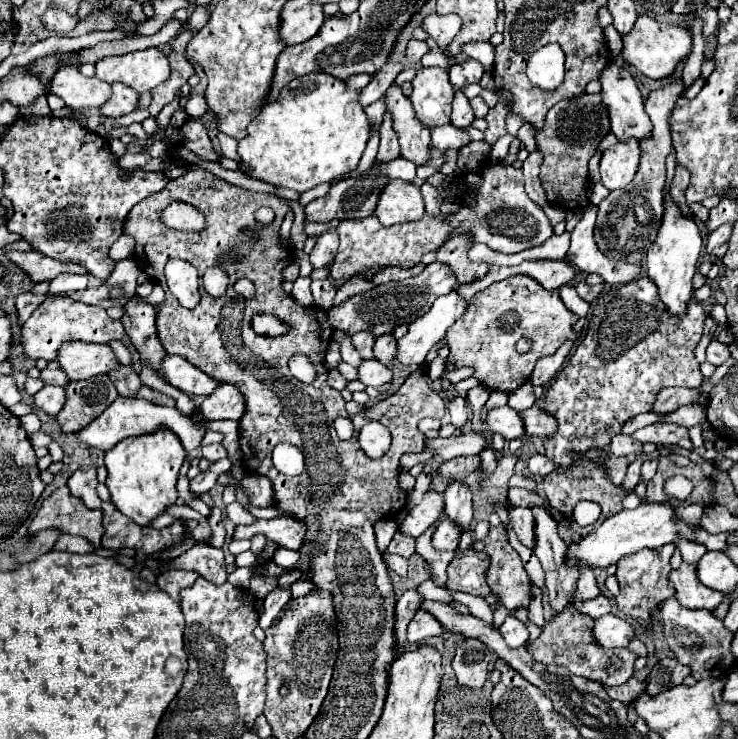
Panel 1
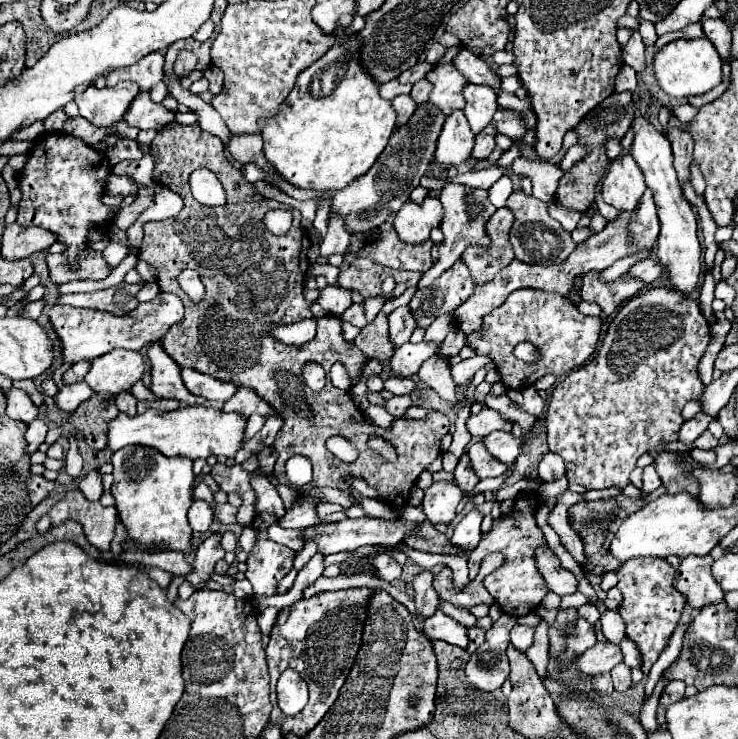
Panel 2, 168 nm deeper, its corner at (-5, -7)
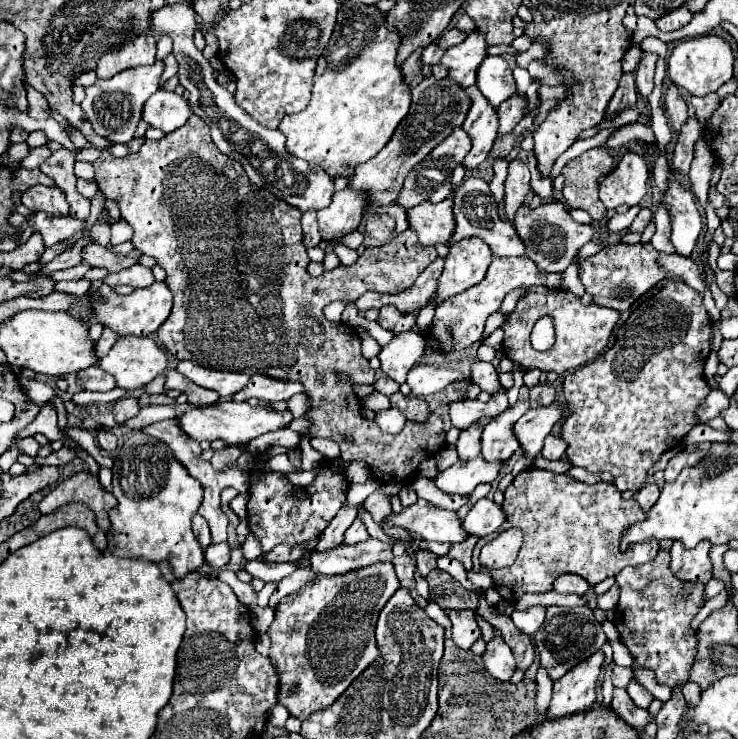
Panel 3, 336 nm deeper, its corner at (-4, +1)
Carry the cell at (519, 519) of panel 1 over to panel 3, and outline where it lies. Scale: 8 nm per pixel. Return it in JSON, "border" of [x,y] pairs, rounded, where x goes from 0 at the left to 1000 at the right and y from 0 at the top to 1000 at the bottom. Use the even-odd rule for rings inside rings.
{"border":[[[759,777],[751,788],[751,798],[762,801],[762,804],[786,804],[786,806],[791,806],[797,793],[799,790],[789,779],[780,779],[780,777]]]}

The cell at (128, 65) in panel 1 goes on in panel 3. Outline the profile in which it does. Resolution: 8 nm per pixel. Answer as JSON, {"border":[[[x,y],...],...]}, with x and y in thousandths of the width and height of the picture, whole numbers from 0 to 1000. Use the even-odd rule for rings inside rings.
{"border":[[[190,49],[184,60],[168,60],[163,70],[154,70],[152,76],[138,76],[130,97],[133,97],[133,106],[152,106],[165,95],[198,89],[209,84],[211,84],[211,51]]]}

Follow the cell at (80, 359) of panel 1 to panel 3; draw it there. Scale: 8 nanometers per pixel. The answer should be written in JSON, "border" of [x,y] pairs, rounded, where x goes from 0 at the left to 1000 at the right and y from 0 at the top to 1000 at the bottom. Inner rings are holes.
{"border":[[[163,457],[133,495],[154,509],[157,522],[184,528],[206,517],[225,498],[225,479],[206,457]]]}

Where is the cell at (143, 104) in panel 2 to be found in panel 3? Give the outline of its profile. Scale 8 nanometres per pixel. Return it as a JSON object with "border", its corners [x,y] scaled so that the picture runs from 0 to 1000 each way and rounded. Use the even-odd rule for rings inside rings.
{"border":[[[214,122],[195,141],[192,162],[209,173],[217,173],[220,179],[236,179],[255,162],[257,154],[260,152],[255,146],[255,138],[247,130],[236,124]]]}

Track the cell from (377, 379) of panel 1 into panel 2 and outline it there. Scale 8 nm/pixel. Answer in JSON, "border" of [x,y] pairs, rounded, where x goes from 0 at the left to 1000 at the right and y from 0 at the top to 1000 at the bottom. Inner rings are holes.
{"border":[[[541,509],[524,512],[522,525],[530,528],[533,533],[557,533],[560,528],[565,528],[565,522],[562,522],[562,517],[557,512],[541,512]]]}

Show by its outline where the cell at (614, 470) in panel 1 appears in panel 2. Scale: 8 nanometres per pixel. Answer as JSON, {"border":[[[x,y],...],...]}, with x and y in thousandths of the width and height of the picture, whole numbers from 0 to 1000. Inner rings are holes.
{"border":[[[901,387],[877,390],[877,392],[871,392],[869,398],[863,398],[860,403],[855,403],[850,411],[844,411],[836,419],[836,425],[831,428],[831,433],[825,438],[822,452],[820,452],[817,468],[809,476],[809,484],[801,484],[787,498],[779,498],[774,506],[768,506],[763,512],[763,517],[757,514],[749,525],[749,533],[747,533],[747,544],[744,544],[744,555],[741,555],[741,598],[744,598],[744,609],[757,614],[766,622],[771,652],[782,652],[793,663],[817,663],[817,660],[831,660],[831,658],[847,660],[847,658],[855,655],[852,641],[860,636],[863,622],[871,614],[877,614],[879,609],[890,606],[898,598],[915,598],[917,595],[917,585],[920,585],[923,574],[928,571],[925,563],[923,563],[925,549],[936,541],[944,541],[950,536],[950,530],[955,528],[953,517],[944,509],[944,493],[947,493],[950,482],[955,479],[955,471],[958,471],[961,460],[963,460],[961,438],[955,436],[955,428],[950,425],[944,406],[939,406],[936,401],[923,401],[923,395],[912,395],[912,390],[901,390]]]}

